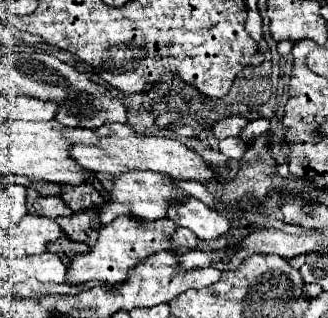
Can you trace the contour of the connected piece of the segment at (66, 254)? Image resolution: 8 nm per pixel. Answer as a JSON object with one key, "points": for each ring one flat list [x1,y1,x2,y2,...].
{"points":[[59,239,57,243,51,243,47,249,55,251,57,255,61,255,61,259,65,259,65,261,71,261,79,253,89,253,89,245,75,243,71,239]]}

